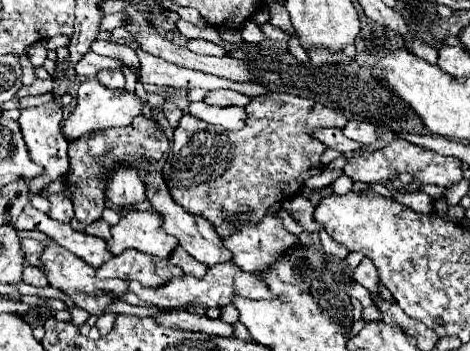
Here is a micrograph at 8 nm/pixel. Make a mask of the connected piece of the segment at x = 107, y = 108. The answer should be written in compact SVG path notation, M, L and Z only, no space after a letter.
M85 79L77 91L77 105L61 127L61 135L65 139L77 139L85 133L93 133L105 127L127 127L137 115L141 115L141 107L143 103L137 95L127 91L123 91L123 95L117 95L115 91L105 91L97 79Z

